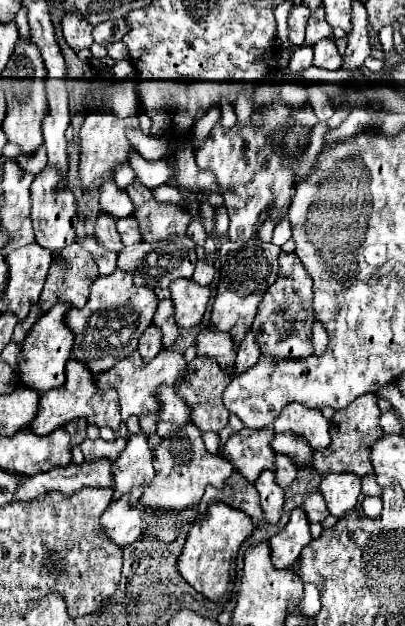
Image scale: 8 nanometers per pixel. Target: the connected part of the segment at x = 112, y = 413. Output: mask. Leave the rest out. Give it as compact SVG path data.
M70 359L66 363L66 383L62 387L58 387L58 389L50 389L50 391L40 395L38 413L36 413L34 421L28 425L28 429L32 433L46 435L46 433L52 433L54 429L66 425L68 421L78 419L78 417L88 419L88 425L96 425L98 429L100 427L110 427L112 431L118 431L118 427L122 423L122 419L120 419L120 403L118 403L116 389L106 389L102 393L96 387L96 381L90 375L90 371L82 363Z

